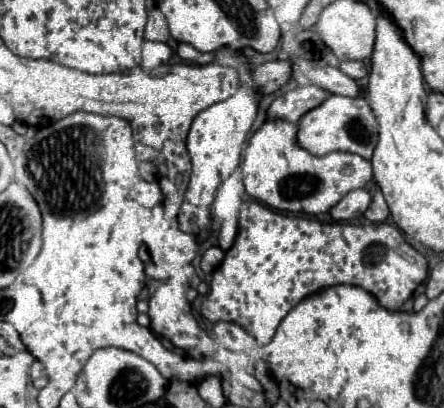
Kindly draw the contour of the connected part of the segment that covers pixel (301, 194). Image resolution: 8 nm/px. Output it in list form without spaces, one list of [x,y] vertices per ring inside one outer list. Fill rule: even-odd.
[[[269,120],[249,140],[241,170],[245,192],[257,202],[281,212],[317,216],[329,212],[329,208],[333,208],[347,192],[367,186],[367,182],[373,178],[371,164],[361,156],[349,152],[331,152],[317,158],[297,146],[295,134],[295,124]]]

